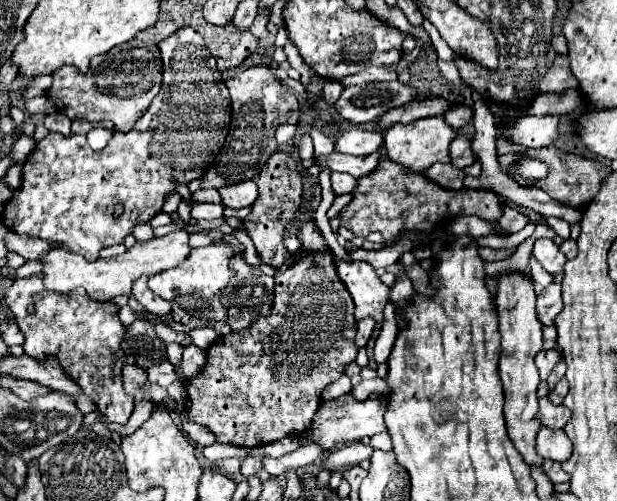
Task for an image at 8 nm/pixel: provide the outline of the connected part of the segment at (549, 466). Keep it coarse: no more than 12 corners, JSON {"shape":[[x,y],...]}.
{"shape":[[543,460],[543,470],[551,484],[567,482],[559,462]]}

